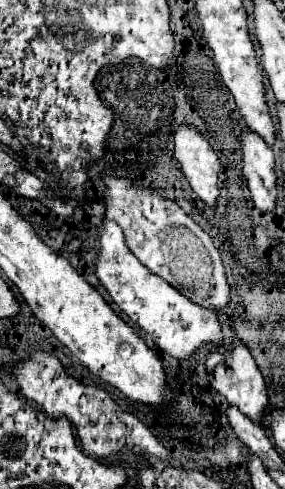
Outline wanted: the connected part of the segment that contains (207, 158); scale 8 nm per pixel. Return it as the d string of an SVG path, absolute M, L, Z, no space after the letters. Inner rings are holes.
M184 124L174 134L174 144L176 144L174 156L180 162L182 172L186 174L186 180L190 182L190 188L196 192L196 196L206 206L214 208L220 196L220 188L218 188L220 158L218 154L212 150L206 138L188 124Z

